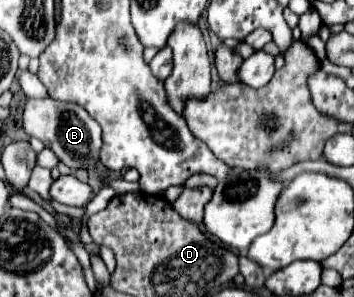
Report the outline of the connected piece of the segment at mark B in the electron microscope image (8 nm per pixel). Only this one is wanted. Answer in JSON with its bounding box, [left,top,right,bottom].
[23,97,101,169]

